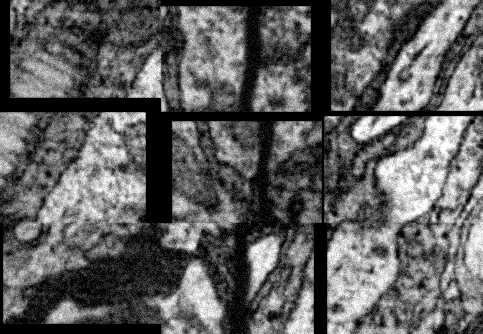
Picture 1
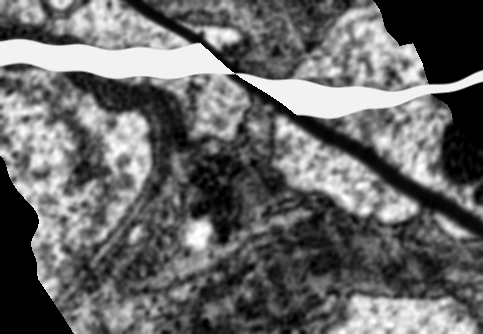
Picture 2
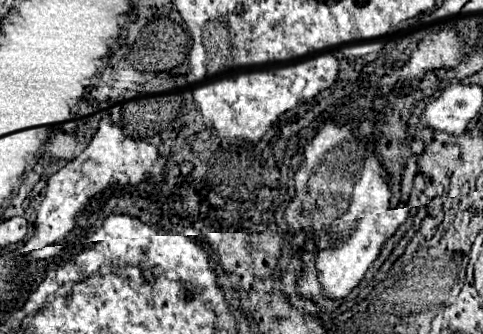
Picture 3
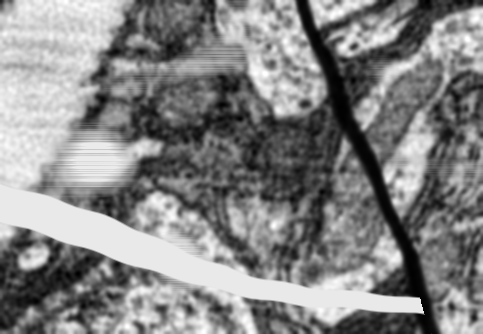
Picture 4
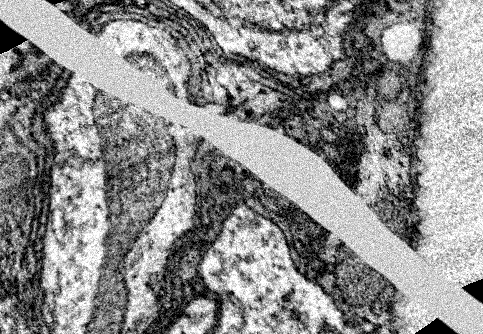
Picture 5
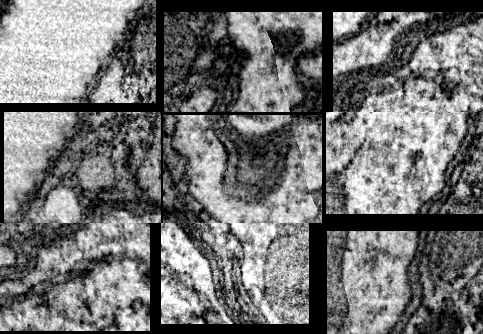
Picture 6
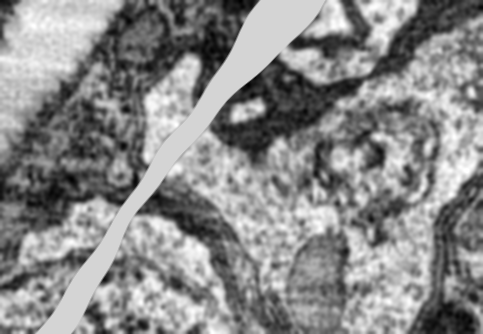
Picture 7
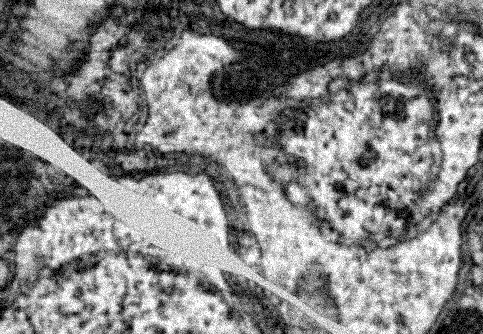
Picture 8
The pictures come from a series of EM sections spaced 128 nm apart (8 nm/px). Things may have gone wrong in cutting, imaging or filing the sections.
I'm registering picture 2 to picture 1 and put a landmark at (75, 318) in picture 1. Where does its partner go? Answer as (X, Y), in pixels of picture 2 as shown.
(38, 105)

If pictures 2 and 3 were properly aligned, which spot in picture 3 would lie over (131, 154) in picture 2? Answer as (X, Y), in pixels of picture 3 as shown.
(169, 256)

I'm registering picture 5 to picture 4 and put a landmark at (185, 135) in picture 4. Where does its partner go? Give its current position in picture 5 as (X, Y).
(335, 119)

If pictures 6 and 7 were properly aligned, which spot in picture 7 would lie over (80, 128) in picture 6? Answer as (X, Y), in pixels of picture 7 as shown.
(58, 120)

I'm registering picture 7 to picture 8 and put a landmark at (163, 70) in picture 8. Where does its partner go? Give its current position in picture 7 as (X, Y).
(152, 85)

